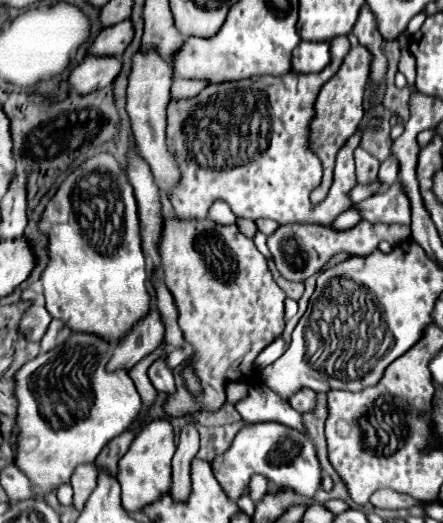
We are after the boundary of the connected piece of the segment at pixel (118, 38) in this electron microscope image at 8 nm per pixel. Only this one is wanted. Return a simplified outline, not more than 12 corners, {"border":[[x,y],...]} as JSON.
{"border":[[124,20],[104,28],[88,52],[94,56],[122,56],[134,24]]}

